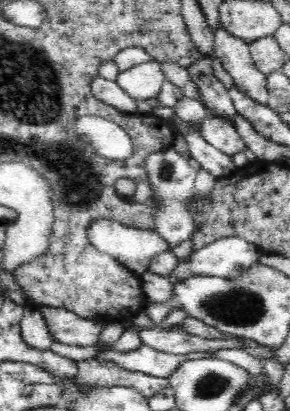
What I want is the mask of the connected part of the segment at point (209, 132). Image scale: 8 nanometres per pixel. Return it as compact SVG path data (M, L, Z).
M212 115L204 116L199 122L197 131L208 144L230 156L242 152L247 147L233 124L224 122L221 118L212 117Z

